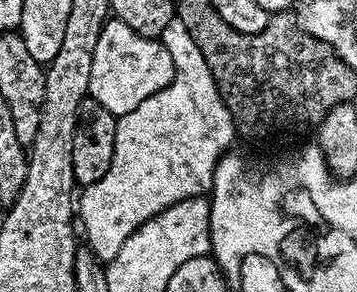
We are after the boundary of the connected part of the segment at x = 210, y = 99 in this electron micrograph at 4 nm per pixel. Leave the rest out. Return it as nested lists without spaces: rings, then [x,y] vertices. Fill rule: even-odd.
[[[172,20],[163,30],[161,41],[173,56],[173,80],[161,92],[137,104],[133,112],[118,115],[113,164],[97,184],[82,187],[77,198],[77,218],[82,233],[87,233],[86,245],[104,264],[121,252],[121,244],[141,224],[181,200],[206,195],[219,159],[232,149],[231,141],[237,138],[236,124],[219,94],[213,72],[185,24]]]

